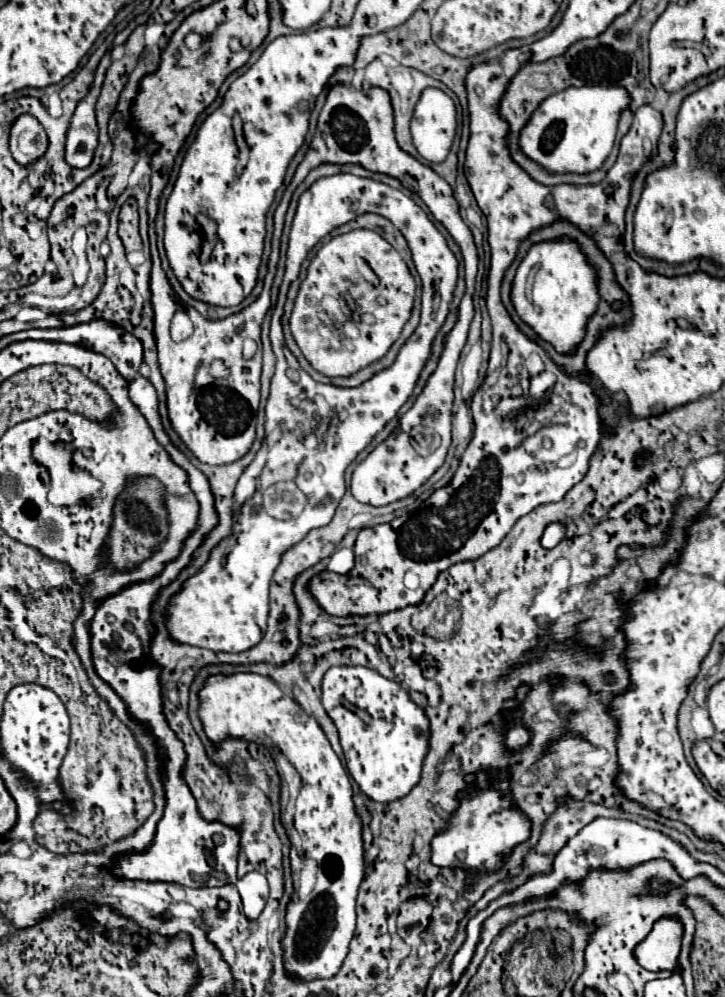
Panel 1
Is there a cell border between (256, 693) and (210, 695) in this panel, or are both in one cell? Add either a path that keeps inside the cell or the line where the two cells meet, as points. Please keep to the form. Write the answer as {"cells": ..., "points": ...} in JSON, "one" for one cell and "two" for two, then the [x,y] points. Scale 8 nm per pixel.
{"cells":"one","points":[[234,706]]}

